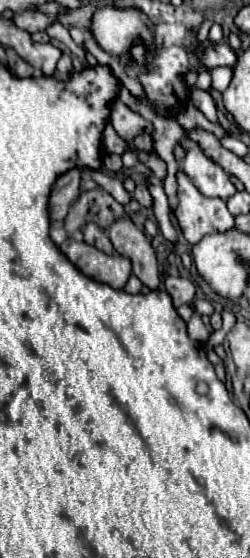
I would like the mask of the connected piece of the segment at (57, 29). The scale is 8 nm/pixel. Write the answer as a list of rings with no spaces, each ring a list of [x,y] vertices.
[[[53,20],[47,28],[45,28],[45,32],[51,36],[51,38],[57,38],[57,40],[61,40],[75,56],[79,56],[81,58],[81,62],[83,62],[83,66],[89,66],[89,62],[87,62],[87,58],[85,58],[85,52],[83,52],[83,48],[79,48],[73,40],[71,40],[71,36],[69,36],[69,32],[67,32],[67,28],[59,22],[59,20]]]

